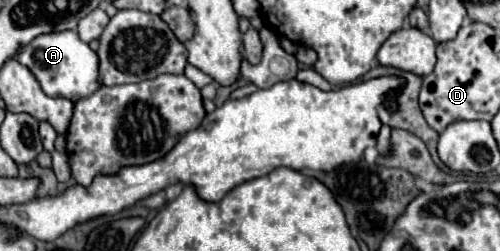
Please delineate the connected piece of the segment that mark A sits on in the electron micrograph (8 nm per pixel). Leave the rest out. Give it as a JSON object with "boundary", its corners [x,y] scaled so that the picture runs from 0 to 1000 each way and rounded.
{"boundary":[[[146,120],[98,127],[66,151],[54,183],[38,191],[34,239],[70,295],[86,367],[98,382],[130,382],[142,398],[158,398],[186,375],[198,351],[194,215],[170,167],[162,167],[154,127]]]}

